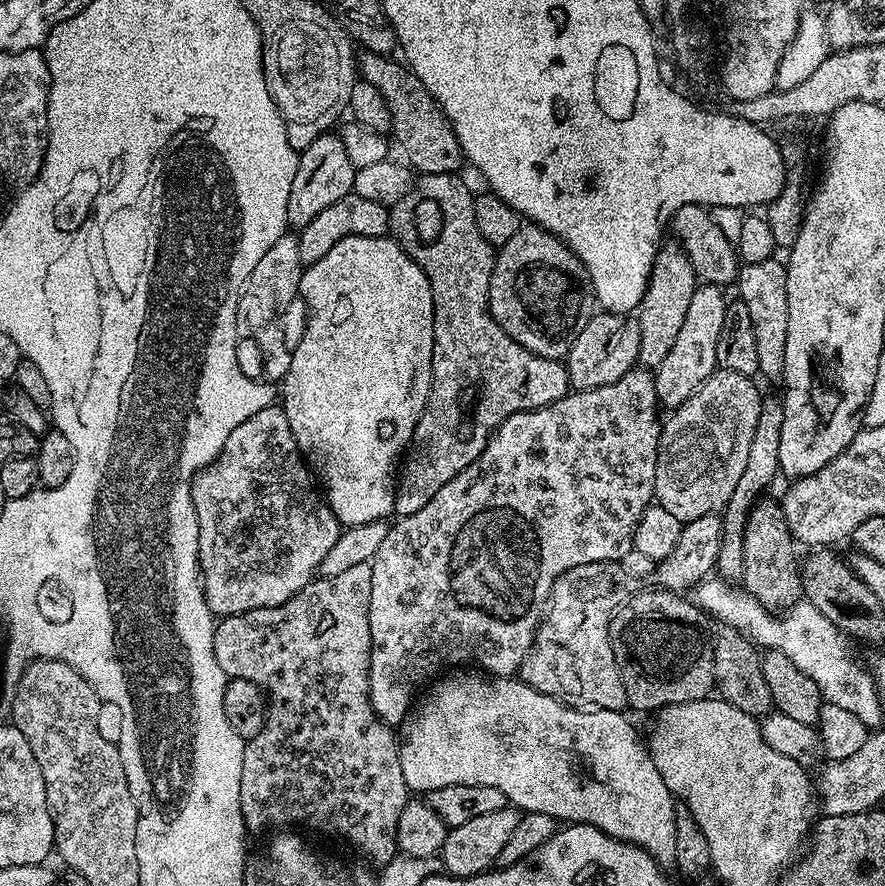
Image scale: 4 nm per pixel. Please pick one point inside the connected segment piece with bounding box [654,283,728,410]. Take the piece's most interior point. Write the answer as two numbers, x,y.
692,359

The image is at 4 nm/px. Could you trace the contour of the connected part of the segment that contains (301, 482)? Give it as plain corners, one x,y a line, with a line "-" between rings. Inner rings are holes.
280,406
258,410
258,414
246,418
230,432
217,460
196,473
192,501
198,514
200,579
204,581
204,597
213,616
223,618
246,610
282,606
282,602
312,583
322,558
330,554
342,531
340,520
315,487
313,473
300,454
290,422

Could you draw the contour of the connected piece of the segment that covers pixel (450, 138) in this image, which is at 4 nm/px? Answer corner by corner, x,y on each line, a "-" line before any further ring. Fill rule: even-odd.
361,51
358,56
358,76
359,79
370,82
370,86
374,86
378,90
378,94
382,94
382,98
390,110
390,134
393,141
395,143
397,141
402,148
409,160
407,160
407,163
415,171
423,175
430,173
455,173
459,171
460,169
458,168
460,164
462,165
460,143
453,132
452,124
445,118
444,111
440,109
439,102
432,97
430,90
426,90
426,86
422,86
422,82
415,76
407,64
399,59
396,59
397,61
392,59
396,58
382,52

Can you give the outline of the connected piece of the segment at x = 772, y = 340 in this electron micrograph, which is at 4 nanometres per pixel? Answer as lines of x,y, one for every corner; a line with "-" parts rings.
779,259
744,264
738,272
740,292
738,299
750,314
750,326
754,328
754,343
758,350
759,375
779,381
784,374
784,359
788,353
788,327
790,304
788,302
788,270

